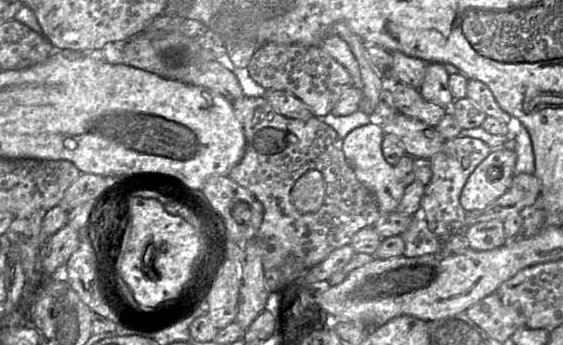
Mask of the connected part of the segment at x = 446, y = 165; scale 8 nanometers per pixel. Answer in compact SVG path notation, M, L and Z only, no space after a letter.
M457 136L446 140L440 150L429 159L432 177L425 186L420 205L430 231L438 238L443 240L454 233L463 232L467 227L467 212L460 204L460 194L470 174L491 151L492 148L480 139Z

